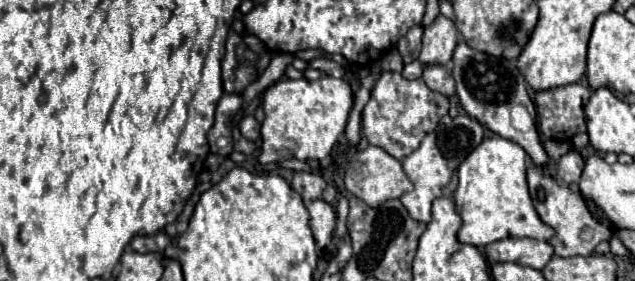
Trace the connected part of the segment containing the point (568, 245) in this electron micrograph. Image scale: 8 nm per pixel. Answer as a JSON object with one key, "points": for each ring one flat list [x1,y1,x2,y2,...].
{"points":[[531,165,527,169,527,183,529,183,529,193,533,199,535,211,539,213,541,221,553,227,555,231,555,235,549,241,555,249,555,255,559,257,591,255,597,243,611,239,611,231,605,225,601,225,597,219,593,219,589,209,585,209,585,203,579,197,577,189,571,189,569,185,563,185,553,177,545,177,543,169,537,165]]}

